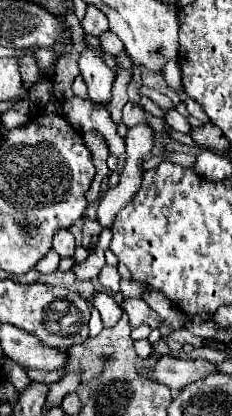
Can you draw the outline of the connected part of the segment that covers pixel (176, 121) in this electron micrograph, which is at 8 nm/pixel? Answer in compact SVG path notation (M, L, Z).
M170 108L170 110L166 110L166 122L174 128L174 130L178 130L178 132L182 132L182 134L188 134L190 132L190 124L188 124L188 120L186 120L186 116L182 116L176 108Z

